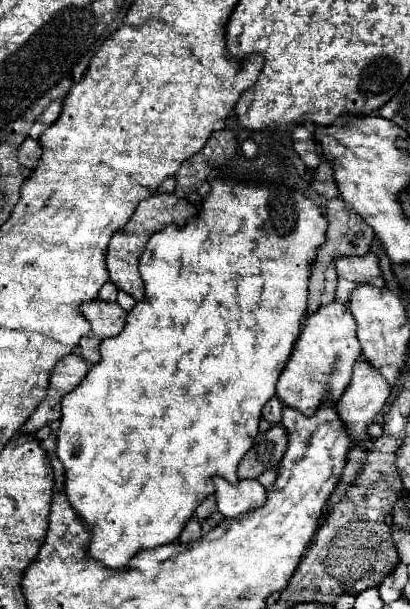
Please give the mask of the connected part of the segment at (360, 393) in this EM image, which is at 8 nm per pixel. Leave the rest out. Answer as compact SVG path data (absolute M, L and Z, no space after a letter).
M357 360L357 362L355 362L355 370L353 370L351 384L347 386L345 394L343 394L341 400L337 402L337 414L339 414L341 422L345 424L345 430L347 430L347 434L349 434L353 446L351 446L351 450L349 450L349 458L347 458L345 470L343 470L343 474L341 474L341 480L339 480L339 484L335 486L333 494L331 494L329 500L327 500L325 516L329 514L329 510L331 510L337 502L343 500L343 494L347 492L347 488L355 484L355 478L359 476L359 466L363 466L363 458L367 456L367 444L373 442L373 440L369 438L367 426L375 422L377 414L383 410L383 406L385 406L385 402L389 400L389 396L391 396L391 386L389 386L387 378L383 378L383 374L379 374L379 370L377 370L371 362L367 362L367 360Z

